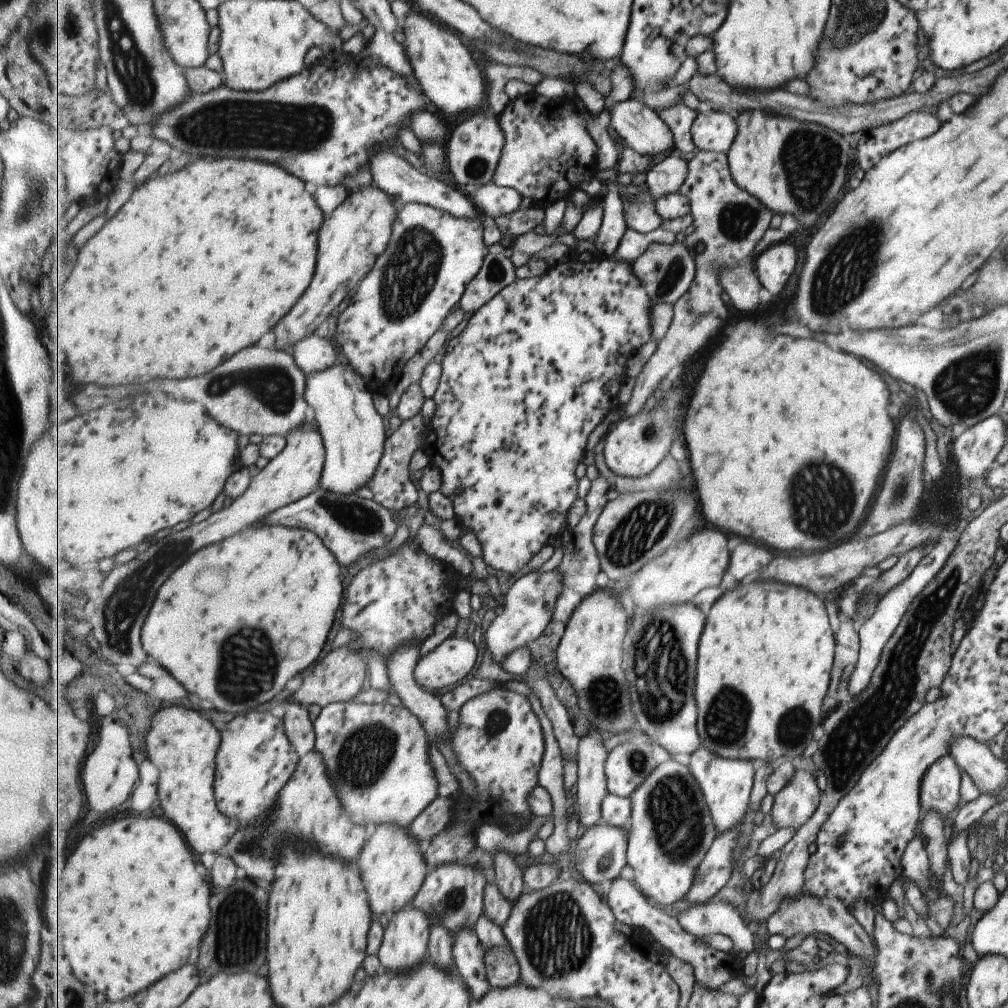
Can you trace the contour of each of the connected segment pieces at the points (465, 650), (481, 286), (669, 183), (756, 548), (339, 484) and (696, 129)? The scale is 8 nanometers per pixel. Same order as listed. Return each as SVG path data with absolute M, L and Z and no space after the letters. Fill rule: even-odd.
M459 633L458 636L448 636L440 645L423 655L414 670L415 680L427 691L439 690L449 684L461 682L479 660L479 650L469 635Z
M503 252L489 253L482 270L471 280L462 296L461 308L465 312L477 312L487 301L490 301L501 289L513 284L515 276L514 258L507 258Z
M678 151L665 157L646 172L646 186L653 201L666 194L679 193L690 173L689 155Z
M740 541L739 546L733 546L731 553L731 568L729 572L735 576L735 580L743 580L749 574L759 572L773 560L773 552L759 544L757 541Z
M339 362L308 376L306 401L325 444L325 466L319 488L336 495L357 495L378 471L386 448L386 418L377 412L374 393L359 372Z
M703 107L692 126L692 140L701 151L728 153L737 136L736 118L712 107Z

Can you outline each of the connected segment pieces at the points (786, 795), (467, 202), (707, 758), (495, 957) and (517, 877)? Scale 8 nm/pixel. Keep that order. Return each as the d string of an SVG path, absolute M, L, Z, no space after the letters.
M798 770L790 783L787 783L787 786L773 797L774 804L771 816L777 829L793 827L795 830L799 830L814 815L818 806L817 800L821 798L817 792L817 786L815 786L815 773L808 770Z
M391 147L379 149L374 154L374 158L370 160L370 172L374 184L394 198L398 210L406 204L420 202L446 210L456 217L470 219L482 217L481 210L474 205L469 196L461 194L456 184L444 183L427 172L421 172L405 158L401 158Z
M701 745L690 756L688 767L702 785L706 794L719 835L725 831L734 831L743 822L750 810L750 798L754 790L756 766L752 760L725 758L712 753L705 745Z
M511 945L487 949L484 961L491 988L507 988L520 982L519 959Z
M497 851L493 856L495 866L495 880L500 891L512 902L514 902L527 890L524 881L524 870L517 864L515 855Z

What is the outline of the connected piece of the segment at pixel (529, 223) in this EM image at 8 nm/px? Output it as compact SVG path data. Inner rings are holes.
M527 205L525 208L515 210L513 214L494 218L495 224L499 226L501 234L505 236L517 236L532 231L537 225L543 225L545 210L537 206Z

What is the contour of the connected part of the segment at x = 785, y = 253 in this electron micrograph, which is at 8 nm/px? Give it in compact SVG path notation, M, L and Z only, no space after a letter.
M785 242L759 254L752 263L757 268L762 285L773 294L781 294L799 264L799 256L797 248Z

